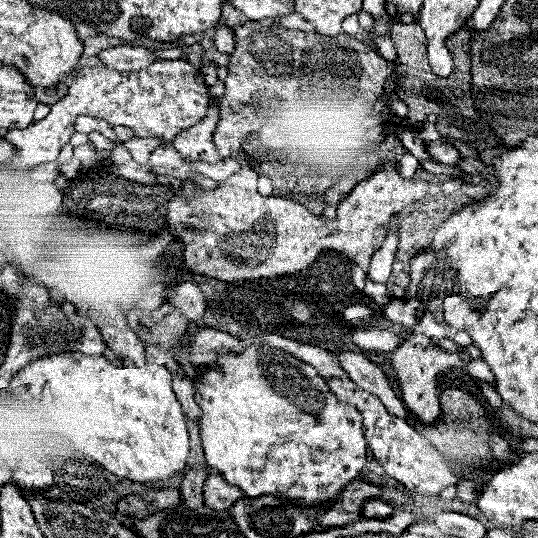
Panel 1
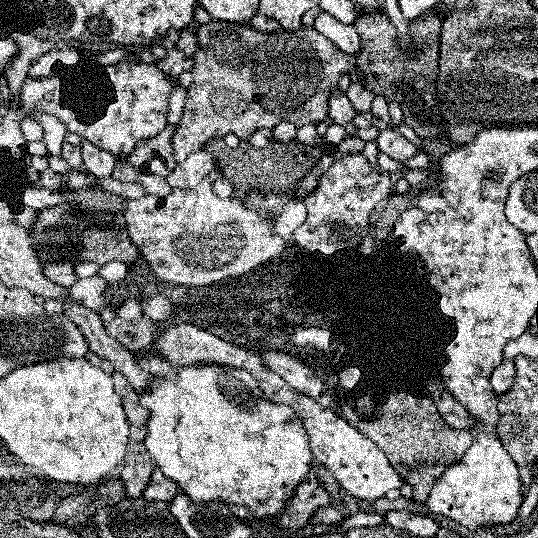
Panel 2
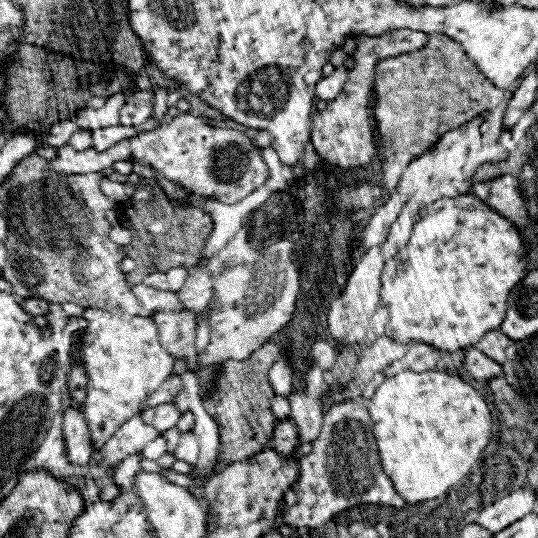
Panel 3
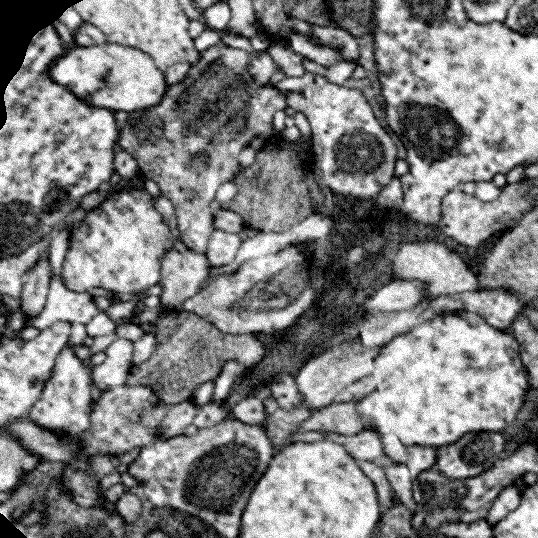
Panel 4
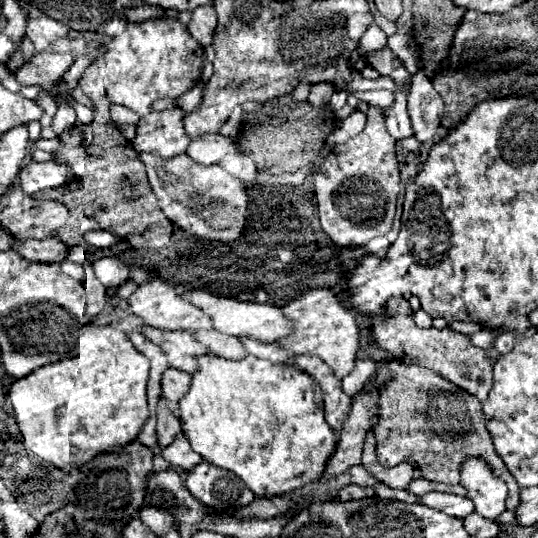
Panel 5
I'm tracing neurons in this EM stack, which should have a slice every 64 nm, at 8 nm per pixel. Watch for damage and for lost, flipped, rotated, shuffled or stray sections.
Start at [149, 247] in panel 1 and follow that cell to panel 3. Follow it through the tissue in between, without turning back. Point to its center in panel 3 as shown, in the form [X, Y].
[282, 382]

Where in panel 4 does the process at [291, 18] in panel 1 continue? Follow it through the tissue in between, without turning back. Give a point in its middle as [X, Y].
[176, 72]

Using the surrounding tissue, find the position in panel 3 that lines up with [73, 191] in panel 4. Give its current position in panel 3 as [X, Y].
[58, 350]

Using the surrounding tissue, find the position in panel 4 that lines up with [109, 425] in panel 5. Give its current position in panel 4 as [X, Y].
[358, 516]

